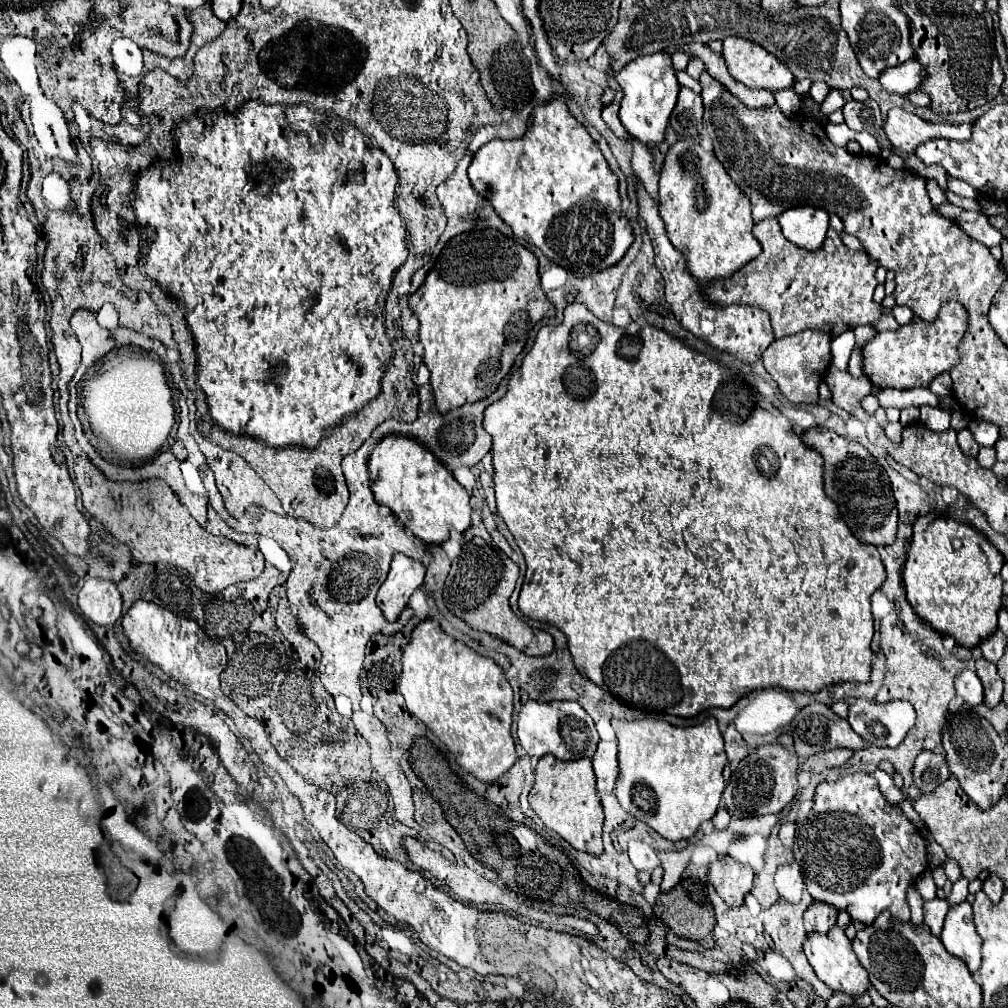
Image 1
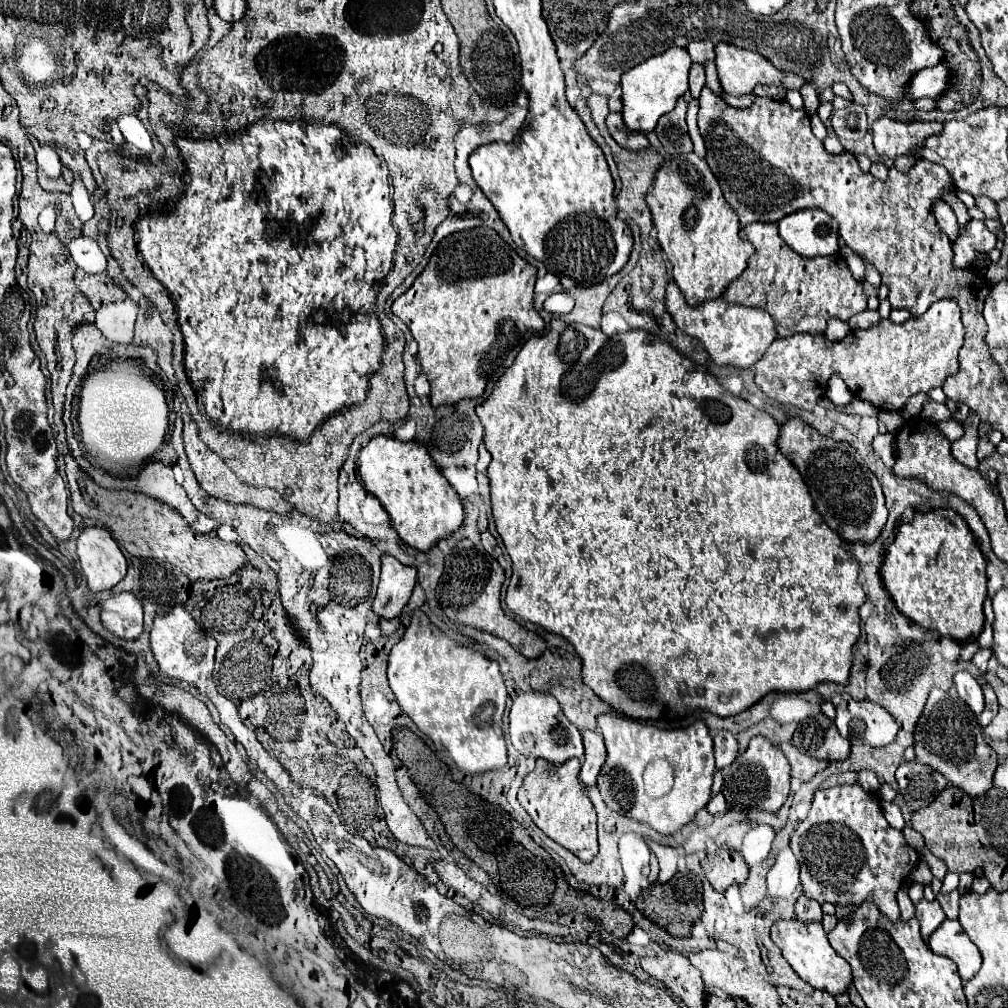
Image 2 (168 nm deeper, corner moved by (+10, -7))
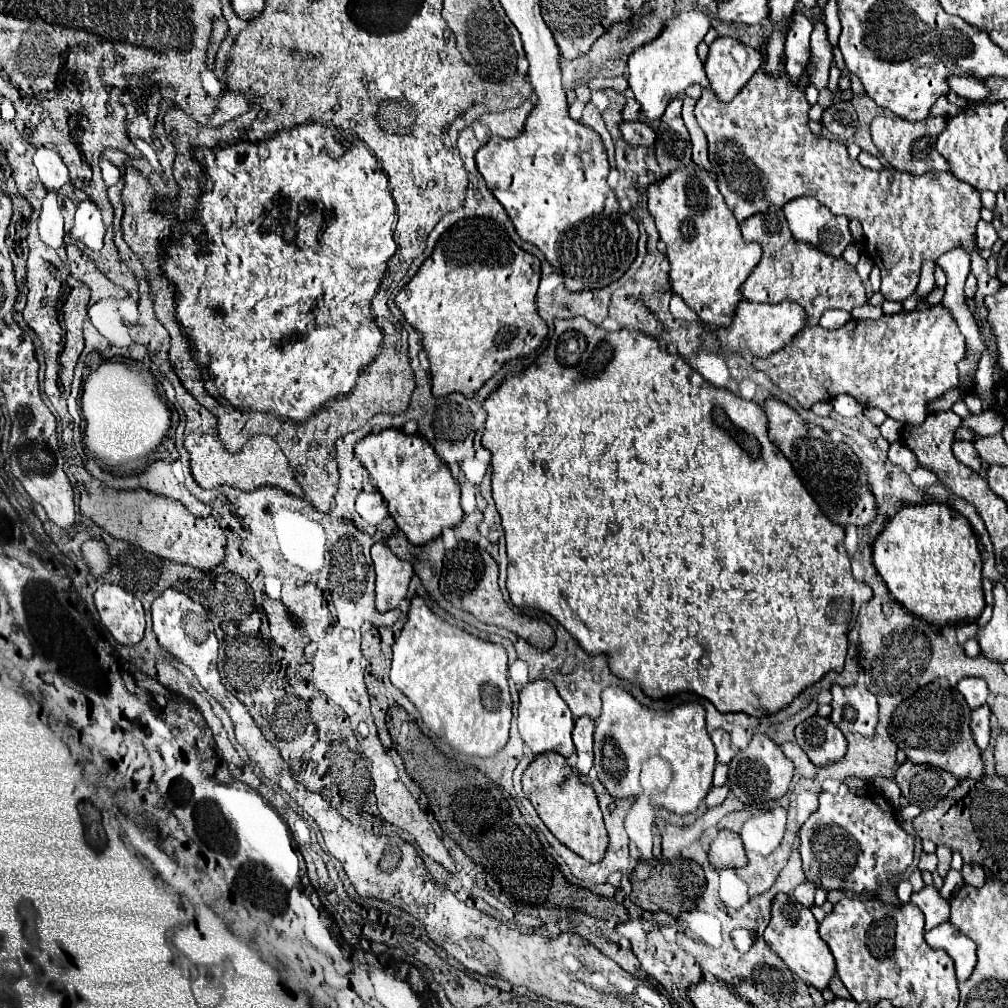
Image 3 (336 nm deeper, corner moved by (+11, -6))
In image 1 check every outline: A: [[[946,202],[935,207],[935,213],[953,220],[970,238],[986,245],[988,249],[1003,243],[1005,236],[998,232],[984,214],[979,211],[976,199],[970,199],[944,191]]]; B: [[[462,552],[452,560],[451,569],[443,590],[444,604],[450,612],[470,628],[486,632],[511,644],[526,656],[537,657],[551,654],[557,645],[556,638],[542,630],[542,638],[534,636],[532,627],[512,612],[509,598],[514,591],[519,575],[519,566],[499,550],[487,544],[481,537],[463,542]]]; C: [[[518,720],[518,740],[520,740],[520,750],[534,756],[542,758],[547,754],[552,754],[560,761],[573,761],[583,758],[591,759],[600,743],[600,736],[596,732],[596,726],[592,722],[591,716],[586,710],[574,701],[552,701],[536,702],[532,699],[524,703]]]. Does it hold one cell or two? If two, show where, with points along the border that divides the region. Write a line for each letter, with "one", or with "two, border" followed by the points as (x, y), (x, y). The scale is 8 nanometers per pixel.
A: two, border (947, 201), (963, 208), (978, 211)
B: one
C: one

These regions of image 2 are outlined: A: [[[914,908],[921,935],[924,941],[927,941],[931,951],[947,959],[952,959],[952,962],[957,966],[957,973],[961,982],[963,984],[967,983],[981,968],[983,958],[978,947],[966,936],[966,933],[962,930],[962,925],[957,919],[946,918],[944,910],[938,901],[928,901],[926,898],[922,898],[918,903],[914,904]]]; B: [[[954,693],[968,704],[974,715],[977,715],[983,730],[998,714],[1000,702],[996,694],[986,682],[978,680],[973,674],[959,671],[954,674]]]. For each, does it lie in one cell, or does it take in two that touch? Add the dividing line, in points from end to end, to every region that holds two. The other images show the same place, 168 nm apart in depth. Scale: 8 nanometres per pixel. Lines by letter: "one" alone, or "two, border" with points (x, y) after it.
A: two, border (947, 918), (927, 939), (927, 942)
B: two, border (982, 682), (984, 706), (979, 716)

